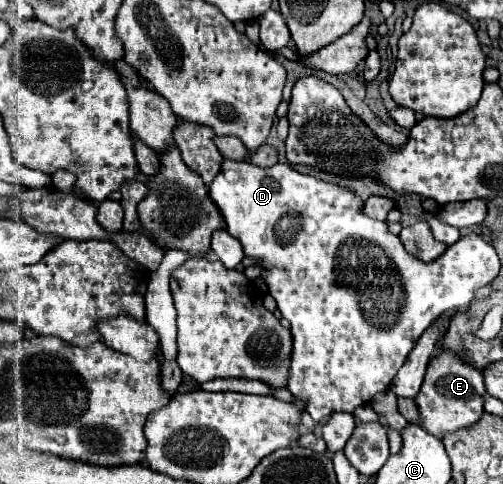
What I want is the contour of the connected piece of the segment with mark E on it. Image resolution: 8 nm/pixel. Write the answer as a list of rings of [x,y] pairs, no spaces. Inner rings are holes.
[[[441,351],[429,361],[425,381],[421,385],[419,395],[415,397],[421,413],[421,427],[427,433],[433,433],[435,437],[443,437],[449,431],[473,425],[483,415],[483,397],[485,397],[483,373],[461,361],[457,353]]]

